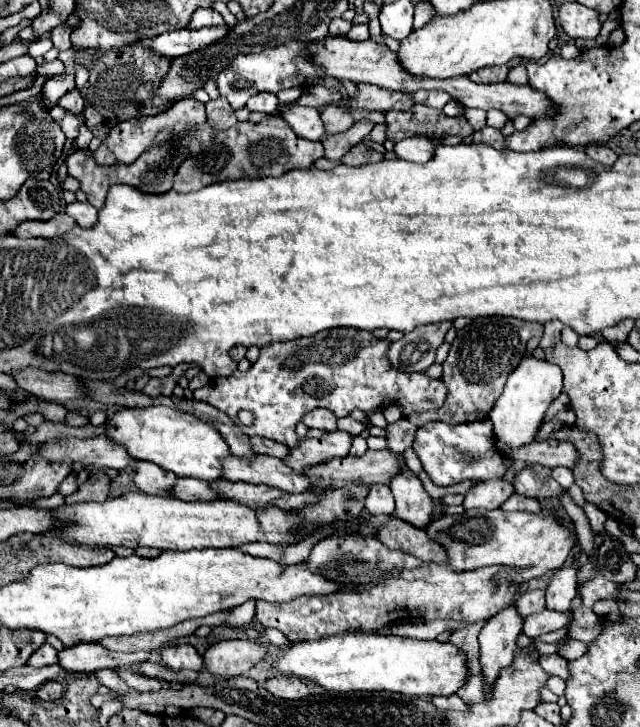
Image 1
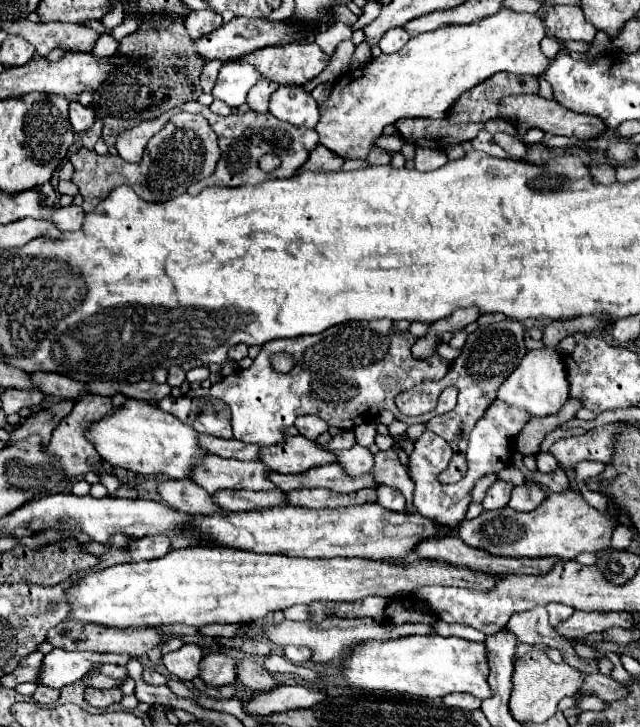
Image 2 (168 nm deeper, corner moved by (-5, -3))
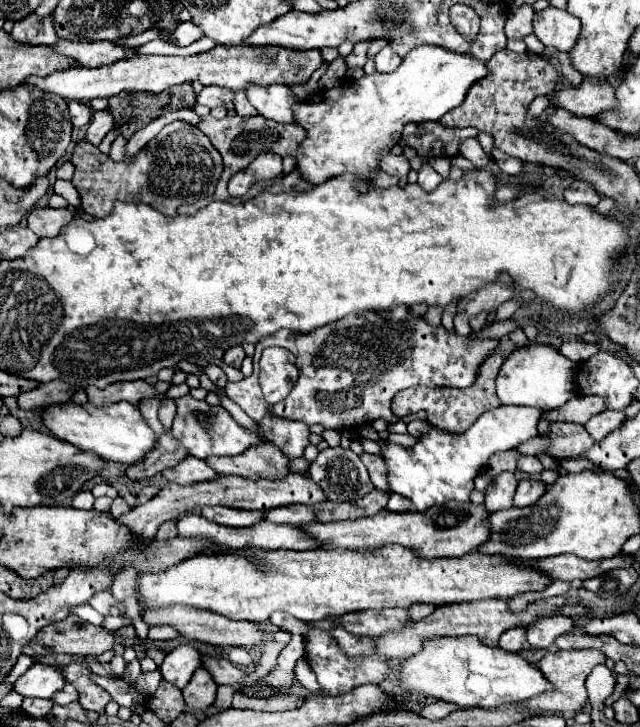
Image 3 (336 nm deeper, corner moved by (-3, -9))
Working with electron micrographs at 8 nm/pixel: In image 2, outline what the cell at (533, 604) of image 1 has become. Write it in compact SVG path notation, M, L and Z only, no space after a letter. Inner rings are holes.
M535 607L523 613L515 613L509 619L507 631L511 631L519 643L545 645L549 649L559 649L559 651L567 651L571 647L565 637L561 637L553 627L549 627L545 607Z

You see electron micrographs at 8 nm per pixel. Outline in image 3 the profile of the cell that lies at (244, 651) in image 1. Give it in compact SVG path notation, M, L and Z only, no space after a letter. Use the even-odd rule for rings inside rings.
M199 667L187 687L183 689L185 703L191 711L207 711L217 695L217 683L213 681L211 673L205 667Z

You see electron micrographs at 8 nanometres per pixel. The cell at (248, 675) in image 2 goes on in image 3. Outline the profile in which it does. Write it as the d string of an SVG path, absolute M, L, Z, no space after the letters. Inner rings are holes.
M203 655L203 667L207 667L207 671L213 673L213 679L217 685L235 685L235 683L243 683L247 673L233 665L231 661L225 659L217 659L217 657L209 657Z

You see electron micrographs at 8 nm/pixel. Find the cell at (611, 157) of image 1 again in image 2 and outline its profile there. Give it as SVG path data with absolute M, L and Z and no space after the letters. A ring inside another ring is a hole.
M597 163L597 165L591 165L589 167L589 173L593 179L597 179L597 183L605 183L605 185L611 185L615 181L615 169L607 163Z

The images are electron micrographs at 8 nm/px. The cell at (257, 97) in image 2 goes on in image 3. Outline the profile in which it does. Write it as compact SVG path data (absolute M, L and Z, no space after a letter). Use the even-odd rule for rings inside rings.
M235 91L235 111L241 115L241 117L251 117L251 115L257 115L255 107L249 103L247 99L247 93L245 91Z

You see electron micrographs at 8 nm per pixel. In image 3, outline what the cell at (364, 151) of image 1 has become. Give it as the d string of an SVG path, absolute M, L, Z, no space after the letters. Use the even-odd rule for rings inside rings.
M383 155L381 157L381 163L379 163L379 167L385 171L385 173L389 173L389 175L397 175L397 177L405 177L407 173L409 173L409 161L401 155L401 157L395 157L395 155Z

